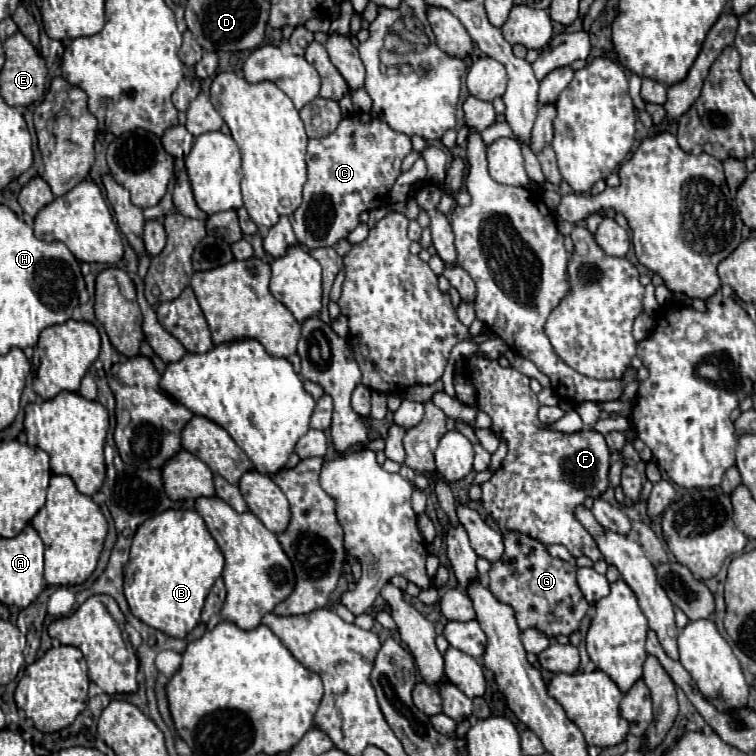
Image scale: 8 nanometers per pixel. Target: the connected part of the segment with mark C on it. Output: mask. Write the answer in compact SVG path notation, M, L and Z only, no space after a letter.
M365 112L341 120L341 124L333 134L319 140L309 140L309 152L307 152L309 180L303 188L303 204L297 208L297 212L291 214L291 224L297 240L305 244L309 250L313 250L323 246L333 246L339 240L347 238L349 232L359 226L361 212L369 212L383 204L391 184L401 174L401 162L409 152L411 152L409 136L391 130L383 120L371 118L371 114Z

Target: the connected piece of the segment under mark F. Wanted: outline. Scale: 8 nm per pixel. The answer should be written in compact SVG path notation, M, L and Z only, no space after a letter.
M467 358L465 376L477 388L477 408L491 416L493 434L505 440L509 452L495 476L481 484L481 502L501 530L523 532L543 544L563 544L575 558L589 556L601 560L601 552L589 532L575 520L573 508L585 502L587 494L601 494L609 480L609 448L595 430L575 434L551 432L539 422L537 394L529 388L529 378L513 368L499 366L497 360Z

